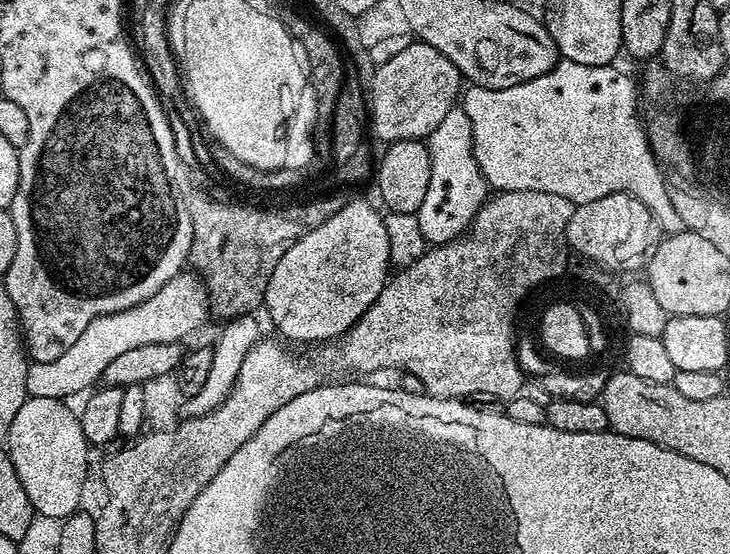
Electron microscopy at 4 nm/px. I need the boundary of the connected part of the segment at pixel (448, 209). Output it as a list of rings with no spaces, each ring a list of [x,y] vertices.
[[[463,107],[452,108],[426,143],[430,154],[430,183],[415,215],[427,243],[439,246],[459,239],[468,230],[490,189],[473,154],[473,126]]]

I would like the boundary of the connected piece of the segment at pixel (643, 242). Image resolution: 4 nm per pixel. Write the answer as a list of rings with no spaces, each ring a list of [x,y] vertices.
[[[606,194],[595,202],[586,202],[573,207],[572,217],[566,226],[568,247],[573,253],[585,256],[593,265],[605,270],[636,268],[647,261],[650,253],[662,239],[660,223],[650,214],[638,198],[630,194]]]

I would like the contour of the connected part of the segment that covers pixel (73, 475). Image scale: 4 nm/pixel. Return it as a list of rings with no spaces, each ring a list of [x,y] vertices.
[[[29,395],[18,408],[5,440],[6,450],[33,511],[61,520],[79,509],[82,484],[90,470],[89,442],[82,434],[79,415],[66,405],[63,399]]]

